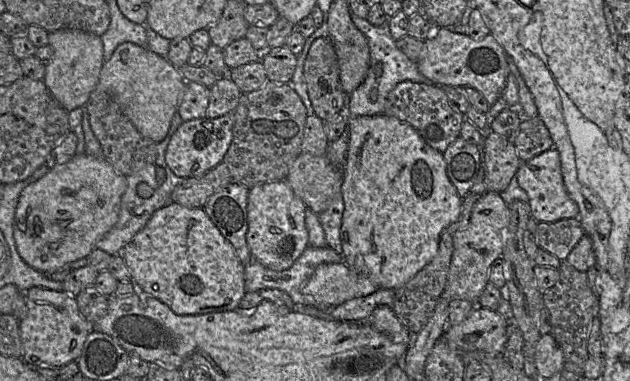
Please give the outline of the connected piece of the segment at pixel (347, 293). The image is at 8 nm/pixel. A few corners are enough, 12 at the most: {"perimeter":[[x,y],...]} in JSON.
{"perimeter":[[340,262],[317,266],[307,305],[328,310],[379,289]]}

